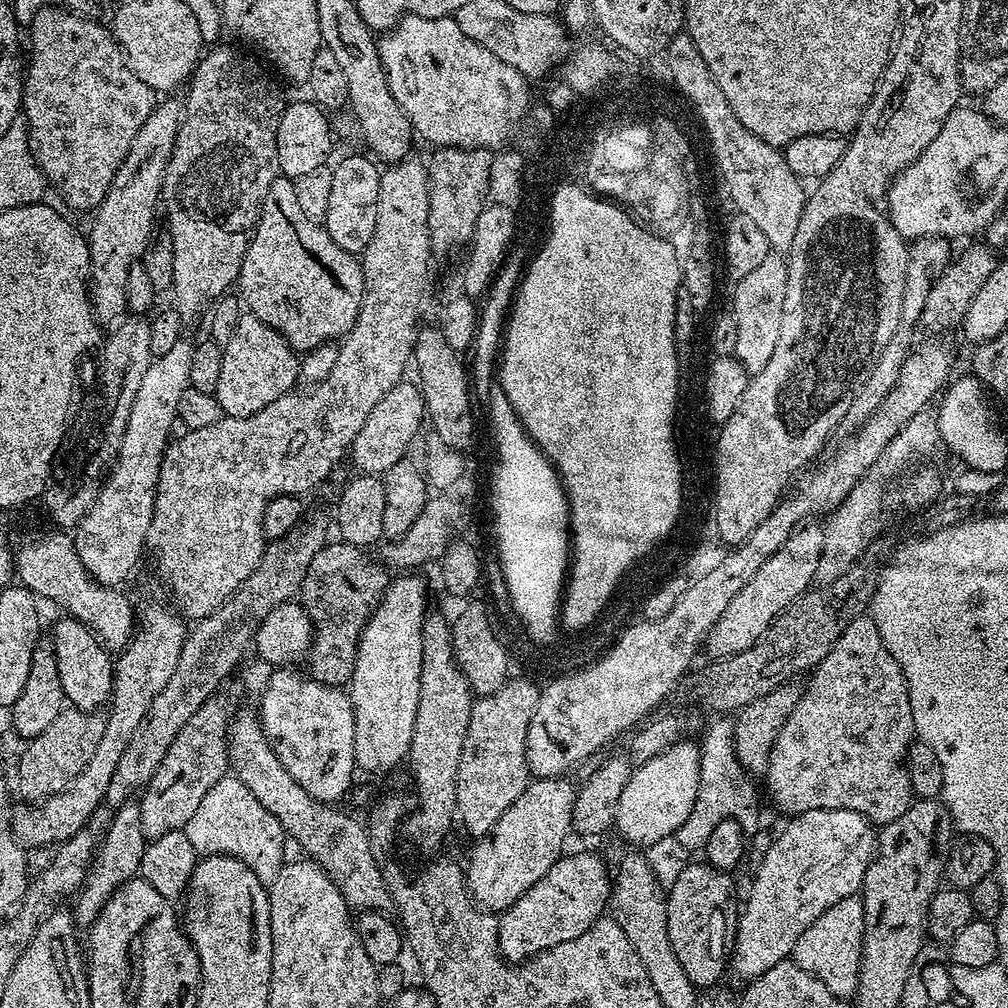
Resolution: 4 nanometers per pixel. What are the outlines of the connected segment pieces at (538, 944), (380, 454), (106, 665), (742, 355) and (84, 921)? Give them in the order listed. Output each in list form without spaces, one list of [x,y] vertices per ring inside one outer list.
[[[576,852],[573,856],[569,854],[561,855],[560,859],[518,898],[509,908],[504,909],[499,917],[500,922],[500,955],[509,962],[523,962],[531,960],[540,952],[547,952],[558,942],[570,942],[578,938],[578,934],[586,934],[590,926],[601,916],[605,915],[610,904],[612,895],[613,877],[610,875],[610,868],[604,865],[604,860],[600,856],[595,856],[592,852]]]
[[[401,382],[395,384],[370,410],[370,415],[366,417],[366,422],[362,422],[362,430],[354,438],[350,449],[352,464],[356,467],[357,473],[365,476],[380,476],[390,470],[399,460],[405,459],[409,455],[408,447],[412,444],[412,439],[420,432],[420,423],[425,423],[426,409],[424,407],[424,394],[415,383]]]
[[[67,614],[61,617],[61,620],[53,626],[50,639],[54,646],[54,654],[58,658],[58,678],[62,678],[65,701],[73,708],[100,710],[102,707],[103,709],[112,695],[113,657],[109,649],[101,644],[85,624]]]
[[[770,254],[767,258],[760,263],[760,265],[755,268],[755,270],[750,270],[750,274],[746,274],[746,278],[735,281],[734,287],[736,289],[732,292],[732,305],[730,305],[730,311],[732,317],[734,318],[736,325],[738,326],[738,346],[734,353],[736,359],[742,362],[742,366],[749,374],[755,374],[762,370],[762,366],[766,366],[766,362],[770,362],[770,354],[774,354],[774,346],[778,342],[778,330],[782,330],[782,302],[786,302],[786,278],[788,277],[788,262],[783,255],[780,254]]]
[[[124,802],[112,816],[104,836],[99,841],[94,853],[91,868],[88,869],[88,876],[78,889],[75,897],[76,908],[74,907],[74,919],[81,929],[91,929],[92,923],[98,918],[98,914],[106,906],[106,902],[123,886],[127,880],[133,879],[139,873],[140,863],[146,837],[142,830],[142,814],[140,805],[136,802]]]

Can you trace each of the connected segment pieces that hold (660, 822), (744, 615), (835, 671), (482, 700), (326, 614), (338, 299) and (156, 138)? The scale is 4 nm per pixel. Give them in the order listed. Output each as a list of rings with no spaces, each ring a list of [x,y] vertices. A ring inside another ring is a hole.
[[[681,738],[662,754],[650,758],[650,762],[633,767],[626,790],[622,790],[622,798],[618,798],[615,831],[620,831],[621,838],[632,843],[629,845],[644,850],[667,836],[675,836],[682,822],[690,818],[690,810],[694,810],[699,781],[699,743],[691,744],[688,738]]]
[[[808,522],[797,527],[791,538],[786,542],[786,546],[782,546],[782,550],[778,550],[778,554],[766,558],[766,563],[763,566],[758,566],[758,574],[754,574],[754,578],[750,578],[750,582],[746,582],[746,586],[742,586],[742,590],[738,590],[738,594],[734,594],[734,599],[730,601],[730,606],[726,606],[722,618],[718,618],[716,625],[708,631],[706,652],[708,648],[709,657],[721,658],[736,655],[740,651],[750,649],[750,646],[754,646],[756,642],[762,639],[768,627],[796,599],[813,587],[816,580],[816,571],[818,570],[818,560],[822,558],[823,546],[824,529],[819,523]]]
[[[860,615],[854,618],[853,621],[850,621],[849,625],[842,630],[841,636],[834,642],[824,660],[812,668],[808,678],[808,685],[806,683],[803,685],[798,702],[790,716],[786,718],[786,722],[774,742],[772,753],[768,759],[766,777],[768,776],[768,792],[772,795],[773,802],[782,811],[788,812],[787,814],[841,808],[842,810],[861,812],[863,816],[868,817],[873,825],[876,826],[883,826],[894,822],[894,818],[899,818],[902,814],[906,814],[906,810],[912,805],[914,799],[912,787],[910,786],[907,762],[908,748],[914,743],[916,727],[914,726],[914,714],[910,710],[910,694],[906,686],[906,678],[902,674],[902,666],[898,666],[898,662],[894,662],[894,654],[890,654],[888,644],[882,642],[880,628],[872,620],[871,615]]]
[[[512,678],[502,690],[494,690],[494,694],[481,696],[473,703],[462,758],[458,762],[456,808],[459,823],[464,823],[472,838],[486,836],[530,783],[526,750],[530,718],[534,718],[538,701],[540,688],[537,685]]]
[[[343,542],[332,543],[325,543],[324,548],[314,554],[300,587],[298,600],[312,619],[314,629],[310,649],[312,679],[323,684],[344,686],[352,679],[360,635],[368,625],[372,610],[380,605],[380,600],[388,589],[390,572],[383,563],[375,559],[372,561],[365,549]]]
[[[280,174],[266,194],[260,211],[260,221],[256,224],[256,231],[253,232],[244,255],[238,292],[251,315],[257,316],[263,324],[273,328],[297,353],[303,354],[348,335],[362,306],[364,269],[353,253],[342,250],[342,246],[338,246],[338,242],[330,238],[321,221],[312,220],[310,214],[302,210],[302,205],[294,194],[292,180]]]
[[[157,103],[150,118],[134,138],[106,198],[100,207],[95,209],[96,221],[92,224],[92,233],[87,233],[86,239],[90,269],[90,299],[95,315],[101,321],[116,322],[128,312],[126,274],[130,274],[130,266],[134,266],[143,257],[148,239],[152,237],[154,225],[157,223],[156,212],[158,216],[164,175],[180,129],[181,115],[182,108],[179,103]]]

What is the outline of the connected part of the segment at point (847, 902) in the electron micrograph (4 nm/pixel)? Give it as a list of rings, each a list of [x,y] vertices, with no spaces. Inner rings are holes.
[[[859,895],[842,898],[842,902],[834,902],[830,910],[826,910],[806,930],[802,930],[802,938],[798,938],[794,959],[802,970],[814,974],[836,996],[851,997],[856,991],[860,959],[862,958],[862,942],[864,941],[864,902]]]

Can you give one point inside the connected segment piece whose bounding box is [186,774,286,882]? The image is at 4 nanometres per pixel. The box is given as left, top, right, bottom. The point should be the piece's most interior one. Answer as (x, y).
(229, 822)

